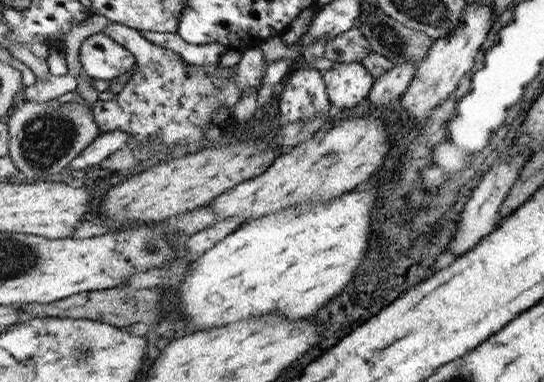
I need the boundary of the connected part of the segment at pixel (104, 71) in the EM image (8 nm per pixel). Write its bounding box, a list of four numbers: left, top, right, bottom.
[80,33,137,80]

